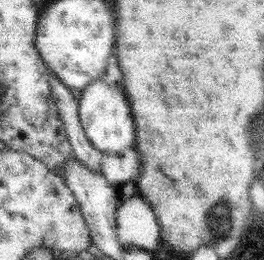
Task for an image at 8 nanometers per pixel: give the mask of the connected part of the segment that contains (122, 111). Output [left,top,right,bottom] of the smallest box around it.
[80,79,137,157]

